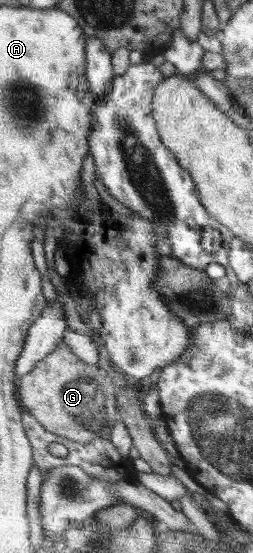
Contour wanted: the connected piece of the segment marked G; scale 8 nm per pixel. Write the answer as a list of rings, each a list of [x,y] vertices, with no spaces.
[[[64,341],[57,344],[48,356],[36,363],[32,371],[21,377],[18,393],[20,393],[20,401],[26,407],[26,411],[34,415],[42,427],[51,433],[56,433],[79,443],[88,443],[98,437],[110,438],[114,420],[116,420],[112,380],[104,370],[100,370],[100,367],[86,364],[80,360],[76,354],[70,351],[70,347]]]

